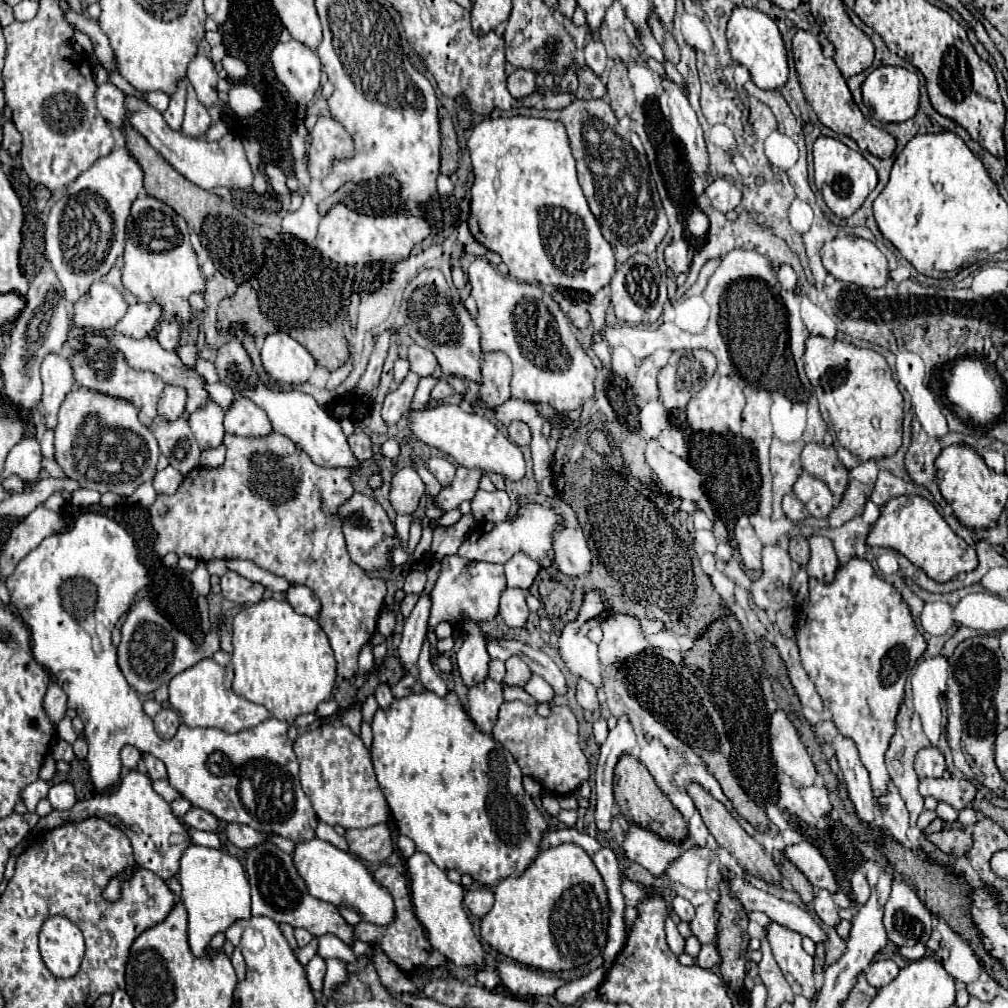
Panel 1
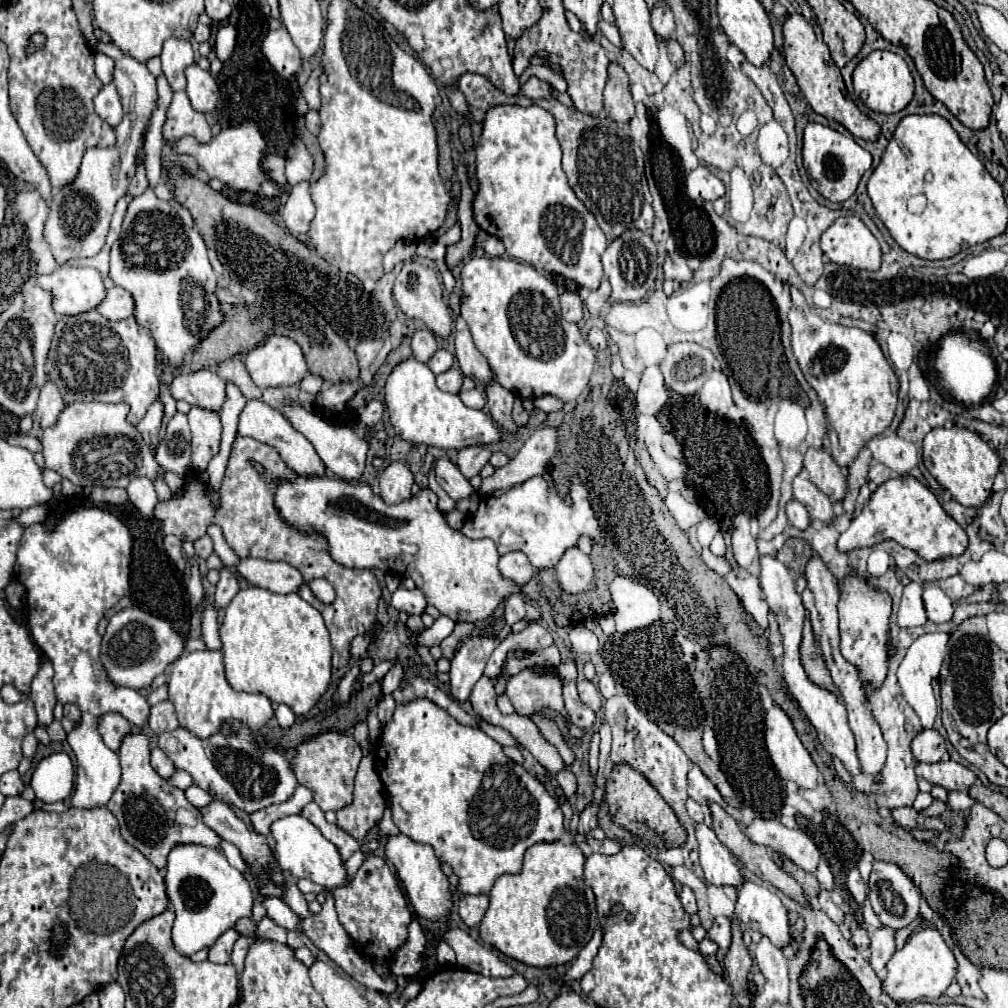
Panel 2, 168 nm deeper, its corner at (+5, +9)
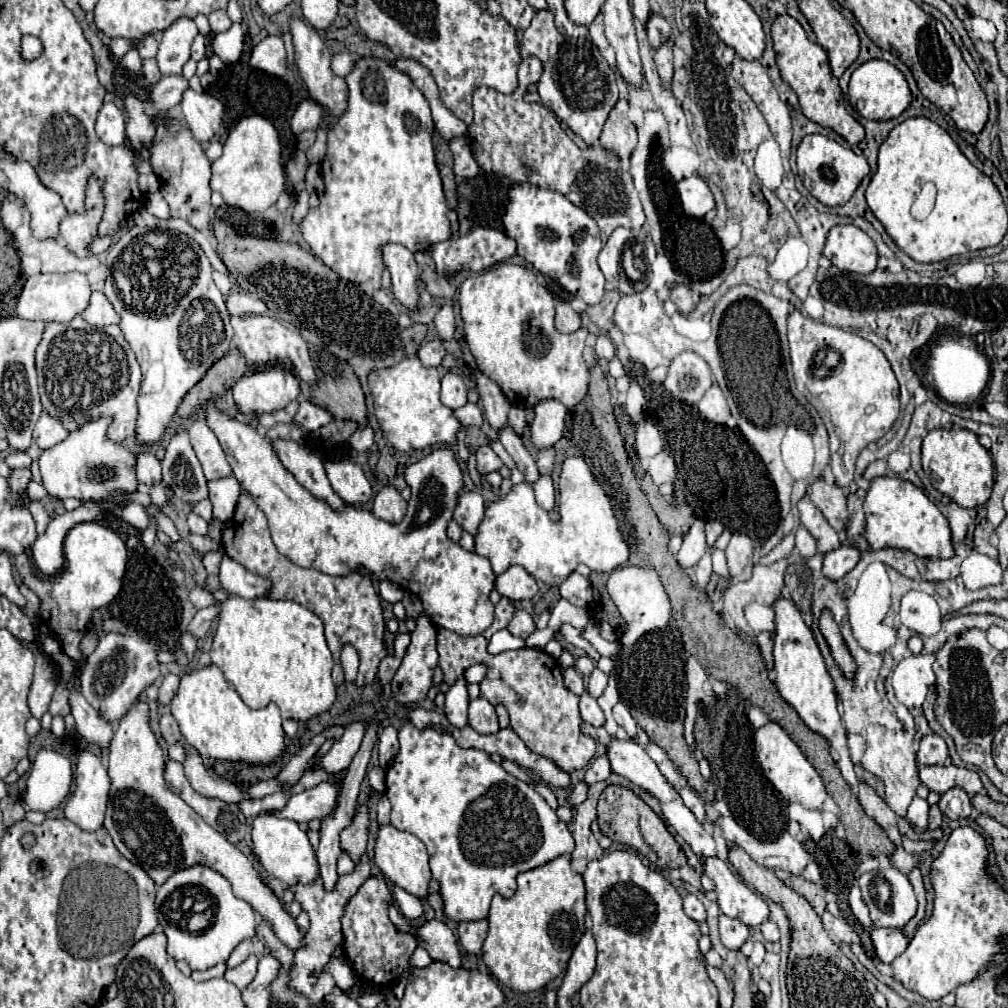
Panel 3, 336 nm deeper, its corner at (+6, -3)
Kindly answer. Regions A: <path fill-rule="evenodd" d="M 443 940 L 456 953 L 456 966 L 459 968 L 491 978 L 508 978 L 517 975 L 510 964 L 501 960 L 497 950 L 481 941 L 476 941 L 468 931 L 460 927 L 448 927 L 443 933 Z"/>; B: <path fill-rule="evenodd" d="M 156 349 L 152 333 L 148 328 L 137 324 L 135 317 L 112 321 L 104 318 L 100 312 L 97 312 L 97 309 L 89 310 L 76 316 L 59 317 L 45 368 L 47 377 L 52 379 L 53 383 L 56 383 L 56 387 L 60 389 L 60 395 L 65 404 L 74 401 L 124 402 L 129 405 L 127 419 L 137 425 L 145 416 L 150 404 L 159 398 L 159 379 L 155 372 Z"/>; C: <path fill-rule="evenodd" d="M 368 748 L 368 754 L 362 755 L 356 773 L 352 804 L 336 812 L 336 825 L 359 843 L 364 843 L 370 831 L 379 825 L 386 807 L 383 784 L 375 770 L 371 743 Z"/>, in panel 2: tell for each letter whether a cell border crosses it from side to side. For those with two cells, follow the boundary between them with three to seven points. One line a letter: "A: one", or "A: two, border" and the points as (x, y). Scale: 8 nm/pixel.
A: one
B: one
C: one

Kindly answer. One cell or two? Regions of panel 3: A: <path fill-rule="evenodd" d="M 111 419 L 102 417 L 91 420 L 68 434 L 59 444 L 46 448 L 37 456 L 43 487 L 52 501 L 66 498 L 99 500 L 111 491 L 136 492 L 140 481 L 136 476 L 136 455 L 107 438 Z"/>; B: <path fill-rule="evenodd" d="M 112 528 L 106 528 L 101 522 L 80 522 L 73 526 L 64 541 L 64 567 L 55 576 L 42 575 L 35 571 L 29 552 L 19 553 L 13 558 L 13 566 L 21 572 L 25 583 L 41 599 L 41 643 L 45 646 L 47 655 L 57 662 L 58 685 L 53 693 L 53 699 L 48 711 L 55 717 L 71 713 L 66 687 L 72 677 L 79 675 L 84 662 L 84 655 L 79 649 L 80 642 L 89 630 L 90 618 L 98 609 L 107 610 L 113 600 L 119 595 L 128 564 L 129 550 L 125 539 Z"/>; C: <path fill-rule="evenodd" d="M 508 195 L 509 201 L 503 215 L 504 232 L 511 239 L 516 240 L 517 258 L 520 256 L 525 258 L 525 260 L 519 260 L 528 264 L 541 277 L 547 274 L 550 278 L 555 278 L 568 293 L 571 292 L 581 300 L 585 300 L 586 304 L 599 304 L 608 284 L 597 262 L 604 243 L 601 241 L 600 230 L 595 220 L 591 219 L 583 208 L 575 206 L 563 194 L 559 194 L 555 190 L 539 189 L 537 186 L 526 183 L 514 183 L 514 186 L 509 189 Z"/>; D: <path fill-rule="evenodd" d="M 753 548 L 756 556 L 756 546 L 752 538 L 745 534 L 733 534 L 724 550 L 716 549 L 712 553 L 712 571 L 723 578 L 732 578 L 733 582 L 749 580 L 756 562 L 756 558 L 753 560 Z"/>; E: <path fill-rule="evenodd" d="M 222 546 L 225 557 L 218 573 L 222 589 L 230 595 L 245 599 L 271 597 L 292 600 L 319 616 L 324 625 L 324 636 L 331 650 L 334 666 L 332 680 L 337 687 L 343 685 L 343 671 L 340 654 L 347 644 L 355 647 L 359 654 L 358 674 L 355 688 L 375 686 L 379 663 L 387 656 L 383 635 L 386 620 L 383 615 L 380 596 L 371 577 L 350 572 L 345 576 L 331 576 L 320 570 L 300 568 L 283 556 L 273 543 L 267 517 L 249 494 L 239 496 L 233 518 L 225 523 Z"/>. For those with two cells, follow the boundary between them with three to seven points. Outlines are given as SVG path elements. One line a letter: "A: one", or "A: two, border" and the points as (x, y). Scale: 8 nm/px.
A: one
B: one
C: one
D: two, border (724, 550), (727, 569), (731, 577)
E: two, border (225, 555), (235, 559), (250, 571), (264, 576), (270, 582), (268, 596)

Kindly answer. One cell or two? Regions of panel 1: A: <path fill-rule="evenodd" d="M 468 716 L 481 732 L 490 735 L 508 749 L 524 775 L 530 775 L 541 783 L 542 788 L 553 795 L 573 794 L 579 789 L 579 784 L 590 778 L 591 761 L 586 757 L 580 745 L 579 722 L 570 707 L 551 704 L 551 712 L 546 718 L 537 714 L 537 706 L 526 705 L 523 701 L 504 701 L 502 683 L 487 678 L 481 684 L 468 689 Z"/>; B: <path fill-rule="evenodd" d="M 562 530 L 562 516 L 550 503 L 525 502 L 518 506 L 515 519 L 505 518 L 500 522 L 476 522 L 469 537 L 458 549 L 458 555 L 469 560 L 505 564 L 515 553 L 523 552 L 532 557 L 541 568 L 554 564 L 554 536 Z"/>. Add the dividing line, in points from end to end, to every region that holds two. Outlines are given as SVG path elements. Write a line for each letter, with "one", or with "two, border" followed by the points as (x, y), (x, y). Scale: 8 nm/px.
A: two, border (504, 701), (498, 709), (497, 720), (492, 726), (490, 734)
B: one

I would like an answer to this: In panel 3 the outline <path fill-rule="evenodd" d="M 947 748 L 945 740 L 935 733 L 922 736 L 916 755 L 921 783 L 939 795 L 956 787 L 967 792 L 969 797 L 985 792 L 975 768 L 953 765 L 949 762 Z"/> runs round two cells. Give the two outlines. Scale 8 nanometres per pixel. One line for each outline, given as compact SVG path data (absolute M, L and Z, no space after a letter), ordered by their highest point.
M935 733L922 736L919 742L919 752L917 752L918 765L942 765L949 762L945 740Z
M947 762L942 765L918 765L921 783L932 792L945 794L951 788L961 788L969 797L984 791L983 782L975 768L960 767Z

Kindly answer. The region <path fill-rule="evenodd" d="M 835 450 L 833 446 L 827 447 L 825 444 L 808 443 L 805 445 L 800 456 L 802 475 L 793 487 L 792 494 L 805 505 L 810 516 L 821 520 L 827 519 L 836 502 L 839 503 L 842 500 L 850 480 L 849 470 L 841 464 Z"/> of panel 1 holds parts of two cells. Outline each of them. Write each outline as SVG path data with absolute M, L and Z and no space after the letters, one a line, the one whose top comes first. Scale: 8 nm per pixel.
M808 443L801 452L800 463L802 472L823 481L834 495L834 500L839 503L846 493L850 476L835 450L833 446Z
M802 472L795 482L792 494L805 505L810 516L817 519L827 519L836 505L834 495L830 493L829 487L823 481L809 476L808 473Z

